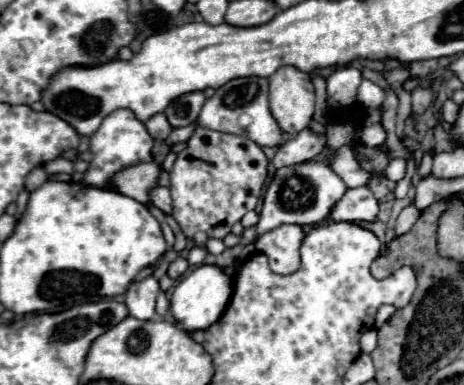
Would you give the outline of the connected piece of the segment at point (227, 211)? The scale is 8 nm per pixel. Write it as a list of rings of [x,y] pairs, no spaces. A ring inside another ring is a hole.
[[[198,126],[170,170],[172,216],[186,238],[196,246],[204,246],[210,236],[224,238],[234,222],[256,208],[266,180],[266,166],[266,154],[250,138]]]

